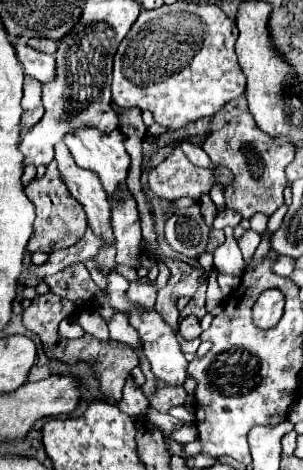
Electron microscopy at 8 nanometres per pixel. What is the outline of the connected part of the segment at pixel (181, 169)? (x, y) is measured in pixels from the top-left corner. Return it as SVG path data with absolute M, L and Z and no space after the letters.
M178 146L158 166L154 166L148 176L150 190L166 200L178 200L184 196L200 200L210 192L214 182L226 186L230 184L230 180L232 174L228 172L228 168L216 172L202 170L194 166Z

